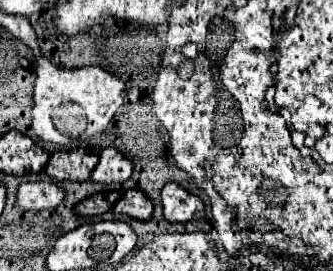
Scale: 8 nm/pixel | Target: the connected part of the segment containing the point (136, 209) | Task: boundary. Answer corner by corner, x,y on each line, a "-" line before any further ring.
127,190
113,206
113,212
127,214
137,220
149,220
153,216
153,202
141,190

